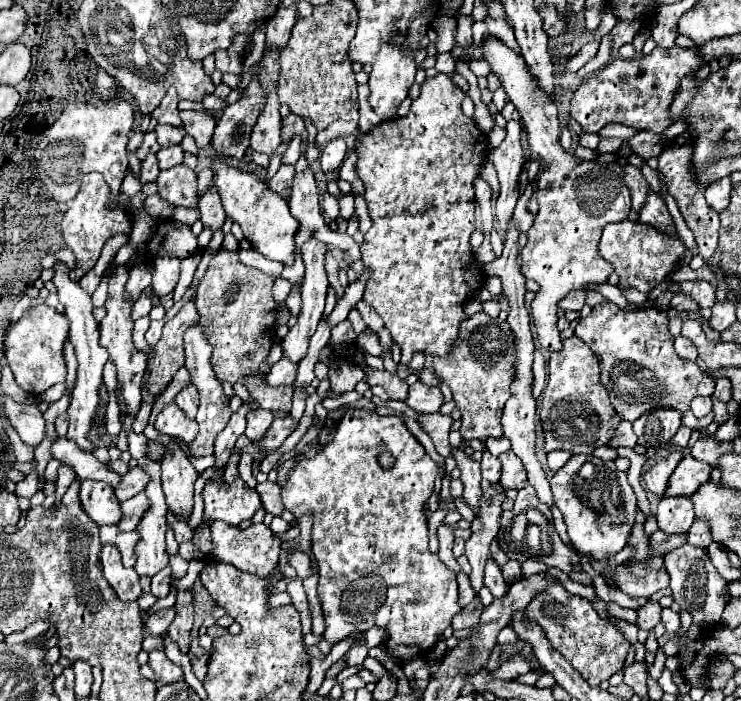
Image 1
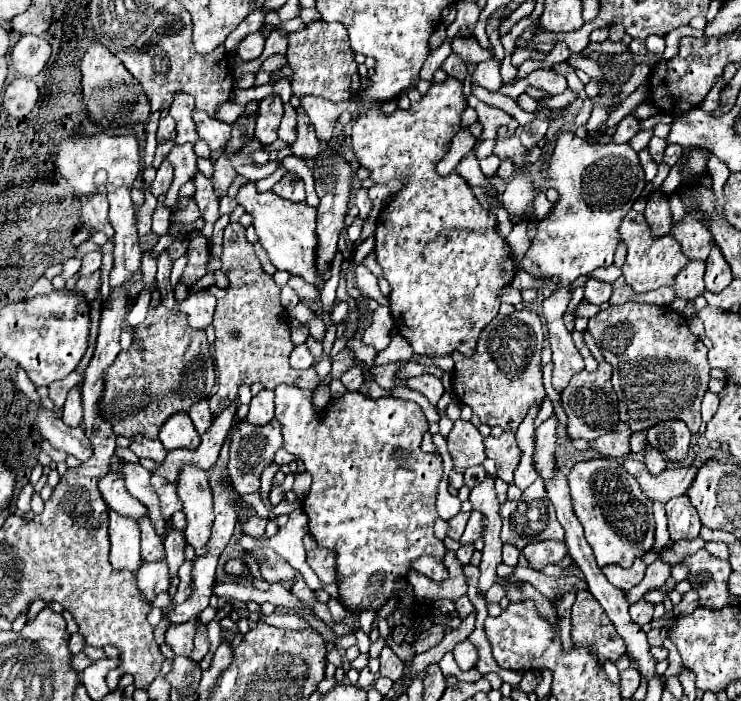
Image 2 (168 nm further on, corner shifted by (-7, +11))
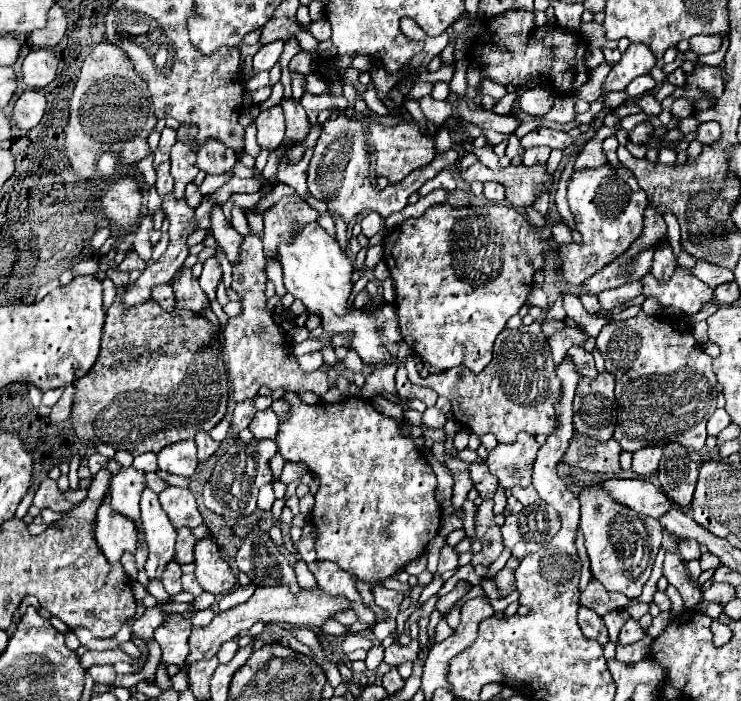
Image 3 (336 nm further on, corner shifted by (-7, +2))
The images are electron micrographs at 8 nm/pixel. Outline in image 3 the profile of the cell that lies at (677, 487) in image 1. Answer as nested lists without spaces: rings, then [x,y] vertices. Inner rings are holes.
[[[608,479],[602,485],[616,503],[628,505],[630,509],[636,509],[636,513],[644,513],[654,519],[660,519],[672,507],[672,501],[664,497],[660,487],[652,485],[650,481]]]

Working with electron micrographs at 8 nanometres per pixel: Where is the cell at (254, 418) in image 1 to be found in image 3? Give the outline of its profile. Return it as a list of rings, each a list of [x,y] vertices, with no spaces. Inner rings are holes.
[[[272,409],[258,411],[248,429],[256,439],[274,439],[278,433],[278,417]]]

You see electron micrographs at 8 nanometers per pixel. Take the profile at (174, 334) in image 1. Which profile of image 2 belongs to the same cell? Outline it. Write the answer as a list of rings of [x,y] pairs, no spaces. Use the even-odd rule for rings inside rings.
[[[164,306],[149,309],[136,332],[144,342],[144,352],[140,356],[140,350],[132,344],[130,350],[122,350],[118,354],[116,362],[104,374],[106,390],[100,412],[112,422],[118,436],[132,438],[136,434],[144,434],[148,438],[158,438],[158,430],[170,414],[188,412],[194,402],[214,392],[214,364],[208,354],[210,348],[206,334],[192,330],[186,316],[180,312],[166,314]]]

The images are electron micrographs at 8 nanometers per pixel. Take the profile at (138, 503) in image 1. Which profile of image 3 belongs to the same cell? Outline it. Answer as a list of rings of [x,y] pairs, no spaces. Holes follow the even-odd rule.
[[[168,487],[166,491],[160,493],[160,505],[166,509],[166,513],[176,529],[198,527],[202,523],[202,515],[198,511],[196,499],[190,489]],[[166,505],[170,505],[170,507],[166,507]]]

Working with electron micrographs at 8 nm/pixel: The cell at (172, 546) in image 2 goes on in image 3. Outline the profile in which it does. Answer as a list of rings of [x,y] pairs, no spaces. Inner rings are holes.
[[[180,529],[178,531],[178,541],[176,541],[176,561],[180,565],[192,563],[194,561],[194,547],[198,539],[192,535],[192,529]]]

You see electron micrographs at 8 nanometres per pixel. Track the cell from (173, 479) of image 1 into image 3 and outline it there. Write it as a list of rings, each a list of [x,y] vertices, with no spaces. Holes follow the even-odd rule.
[[[202,539],[196,545],[196,579],[204,591],[212,595],[226,595],[234,589],[236,577],[230,565],[222,559],[218,545],[210,539]]]

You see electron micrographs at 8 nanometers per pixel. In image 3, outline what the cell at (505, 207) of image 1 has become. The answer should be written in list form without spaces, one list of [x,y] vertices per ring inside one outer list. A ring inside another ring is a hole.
[[[488,181],[484,183],[484,197],[492,203],[504,203],[505,189],[496,182]]]

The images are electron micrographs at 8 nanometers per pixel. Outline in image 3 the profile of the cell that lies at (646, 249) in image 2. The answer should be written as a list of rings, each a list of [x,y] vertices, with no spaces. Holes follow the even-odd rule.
[[[678,267],[670,281],[662,283],[658,281],[652,273],[648,273],[644,279],[644,295],[646,297],[656,297],[664,307],[676,307],[686,315],[694,315],[702,311],[704,303],[714,299],[714,291],[696,279],[692,273],[684,271]]]

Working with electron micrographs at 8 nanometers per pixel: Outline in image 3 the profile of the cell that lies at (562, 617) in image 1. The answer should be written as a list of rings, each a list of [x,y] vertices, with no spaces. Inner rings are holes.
[[[580,607],[578,623],[580,623],[582,633],[584,633],[588,639],[596,639],[596,641],[600,641],[602,647],[608,643],[608,631],[606,631],[606,625],[604,625],[604,621],[602,621],[592,609]]]

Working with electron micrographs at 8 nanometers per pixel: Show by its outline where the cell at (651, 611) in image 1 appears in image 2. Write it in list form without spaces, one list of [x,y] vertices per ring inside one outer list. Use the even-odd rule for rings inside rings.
[[[638,600],[636,604],[630,606],[630,618],[638,624],[638,626],[644,626],[652,620],[652,614],[654,614],[654,604],[652,602],[646,602],[646,600]]]

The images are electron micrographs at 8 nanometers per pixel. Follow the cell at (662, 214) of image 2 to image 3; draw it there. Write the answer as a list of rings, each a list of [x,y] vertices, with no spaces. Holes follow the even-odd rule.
[[[662,243],[654,253],[652,275],[660,277],[660,281],[668,281],[668,277],[674,273],[674,263],[676,263],[676,257],[672,253],[672,247],[668,243]]]

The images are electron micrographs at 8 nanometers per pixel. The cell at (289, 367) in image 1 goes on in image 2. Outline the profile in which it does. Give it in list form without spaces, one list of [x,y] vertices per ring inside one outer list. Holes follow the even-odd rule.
[[[300,344],[300,346],[296,346],[292,350],[292,354],[290,354],[290,366],[298,368],[298,370],[306,370],[306,368],[312,366],[312,354],[310,354],[306,344]]]

